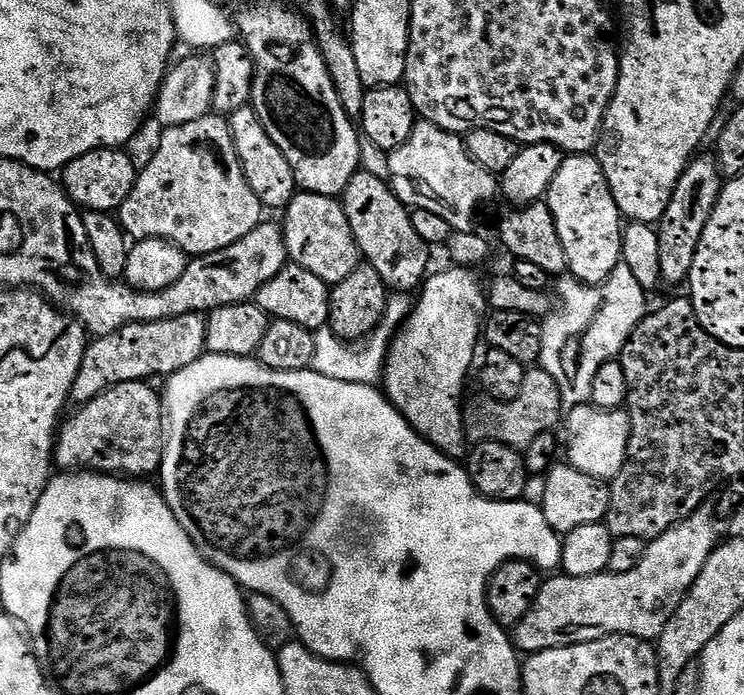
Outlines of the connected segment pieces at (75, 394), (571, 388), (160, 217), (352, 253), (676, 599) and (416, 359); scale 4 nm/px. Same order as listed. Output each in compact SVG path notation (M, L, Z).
M187 312L165 320L127 324L116 332L95 337L84 349L82 366L78 366L78 374L74 378L71 403L76 406L89 404L107 388L135 380L147 381L152 378L148 376L167 378L178 370L189 368L206 352L204 321L203 315Z
M624 263L619 264L616 269L610 274L610 278L603 280L601 284L584 284L580 280L577 280L575 276L571 274L565 274L555 281L556 292L555 295L558 297L560 295L560 300L564 305L559 305L558 311L547 317L543 321L542 327L544 333L542 334L542 350L540 351L540 359L538 361L539 367L543 368L545 372L550 374L550 378L554 378L554 382L558 382L558 390L560 391L560 397L562 402L566 406L575 406L577 404L586 404L589 403L592 399L590 394L590 382L594 380L594 374L598 372L598 366L602 366L608 360L614 360L619 357L620 352L626 346L626 342L630 338L630 334L638 326L638 322L642 322L645 316L648 315L650 311L650 305L648 305L648 300L646 297L646 290L638 282L638 278L634 278L634 273L631 272L630 266L626 266Z
M209 114L198 118L198 122L186 122L182 126L174 126L173 128L164 128L161 131L160 145L156 148L156 153L152 156L152 161L148 165L139 169L136 177L136 185L134 190L130 190L130 194L126 198L124 205L118 210L118 223L125 233L133 241L138 240L169 240L174 246L178 246L187 252L189 257L205 256L211 252L222 250L226 246L230 246L234 242L238 242L242 238L246 238L246 234L250 234L250 230L254 230L262 222L262 214L265 215L266 209L260 203L260 196L252 189L252 183L248 180L248 174L242 170L240 159L236 153L236 147L232 141L232 125L223 115Z
M300 190L288 203L283 216L284 241L291 263L310 270L310 274L318 274L329 286L342 282L342 278L350 278L358 270L362 263L360 247L339 199Z
M705 502L696 511L690 513L685 520L675 524L666 534L651 541L645 547L642 562L634 566L634 570L626 570L626 574L599 572L590 578L574 578L563 574L552 576L541 583L538 598L534 598L534 606L514 629L514 643L521 653L531 654L542 650L554 650L574 646L582 642L594 642L607 636L633 636L639 640L655 642L659 640L662 630L666 630L666 622L678 610L682 598L694 586L694 578L702 574L702 566L706 566L706 558L716 549L716 520L712 517L711 503Z
M448 266L445 272L440 272L429 275L425 279L422 287L419 289L418 297L420 301L416 304L416 309L408 316L408 321L400 328L400 333L392 340L392 345L388 348L388 357L385 355L382 360L382 391L388 397L388 401L397 408L406 418L406 422L413 428L416 433L424 440L429 440L435 448L442 454L446 454L452 460L457 462L463 461L470 451L470 441L464 434L464 414L462 411L462 399L460 395L464 392L464 383L468 380L468 371L473 371L474 365L478 360L478 351L476 352L476 343L481 343L482 329L486 319L486 313L489 311L490 305L486 295L485 285L480 285L480 280L476 277L475 271L466 268L457 268L455 266Z

